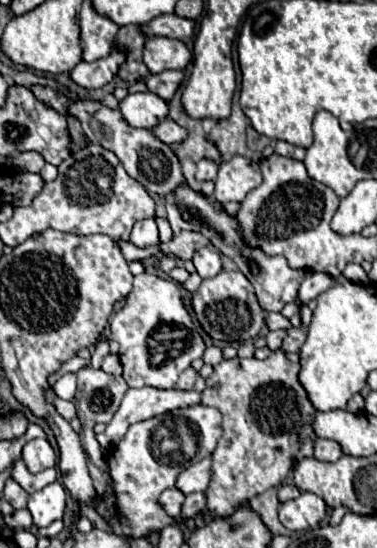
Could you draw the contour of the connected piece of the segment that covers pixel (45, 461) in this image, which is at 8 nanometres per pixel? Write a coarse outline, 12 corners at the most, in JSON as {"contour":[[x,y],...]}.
{"contour":[[45,438],[23,446],[29,472],[55,468],[55,450]]}

